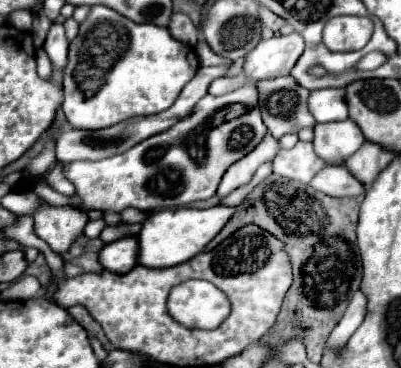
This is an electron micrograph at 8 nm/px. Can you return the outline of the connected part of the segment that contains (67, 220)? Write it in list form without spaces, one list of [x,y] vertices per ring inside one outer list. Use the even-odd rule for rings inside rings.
[[[41,206],[35,214],[35,232],[39,238],[43,238],[53,252],[65,254],[69,246],[83,236],[83,230],[89,222],[87,214],[65,206],[65,208],[55,208],[55,206]]]

